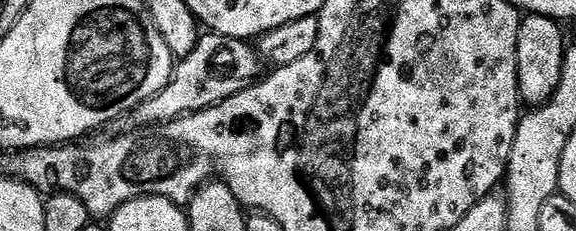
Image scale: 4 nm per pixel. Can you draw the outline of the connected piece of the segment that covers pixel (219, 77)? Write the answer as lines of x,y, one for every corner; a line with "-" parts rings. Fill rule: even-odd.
214,33
200,34
197,49
189,53
189,57
178,60
171,72
171,80
153,97
137,105
132,111
119,119
111,120
109,131
112,136
127,135
130,131
141,131
144,127
158,127
160,123
168,123
189,115
192,111
204,111
215,107
221,101
255,86
264,78
264,60
250,42

